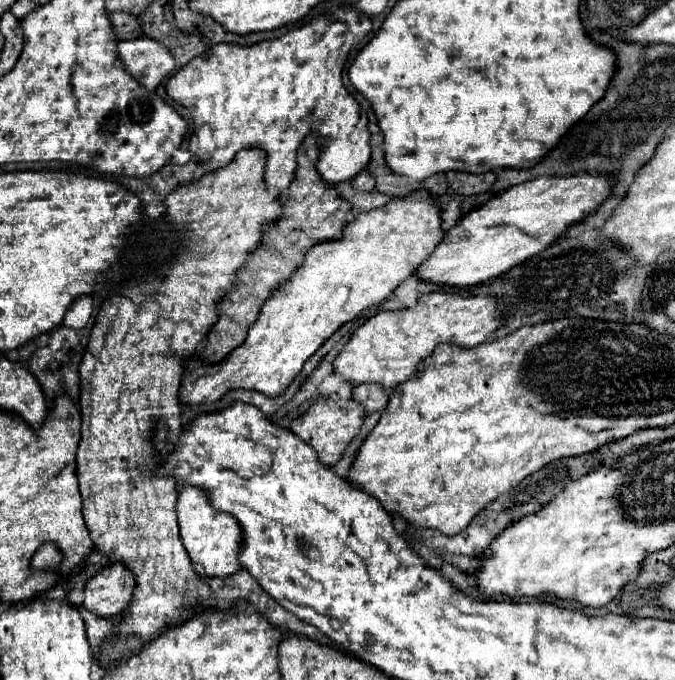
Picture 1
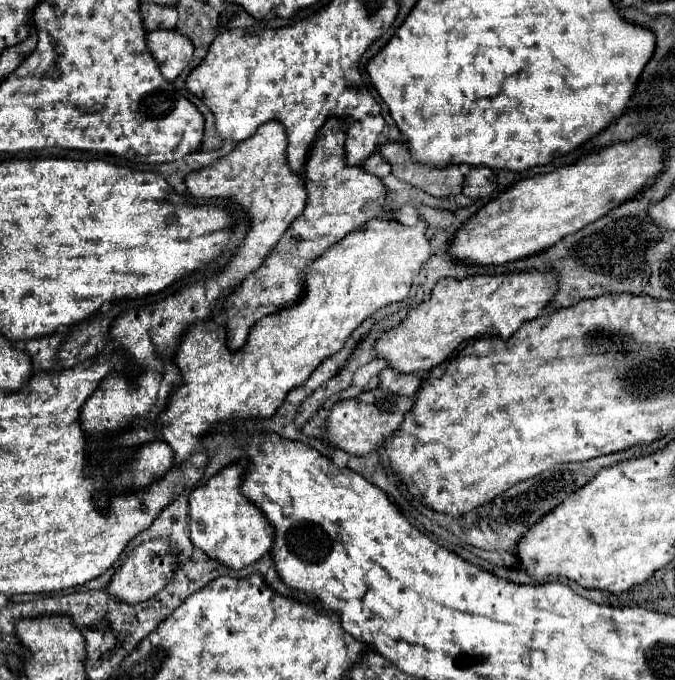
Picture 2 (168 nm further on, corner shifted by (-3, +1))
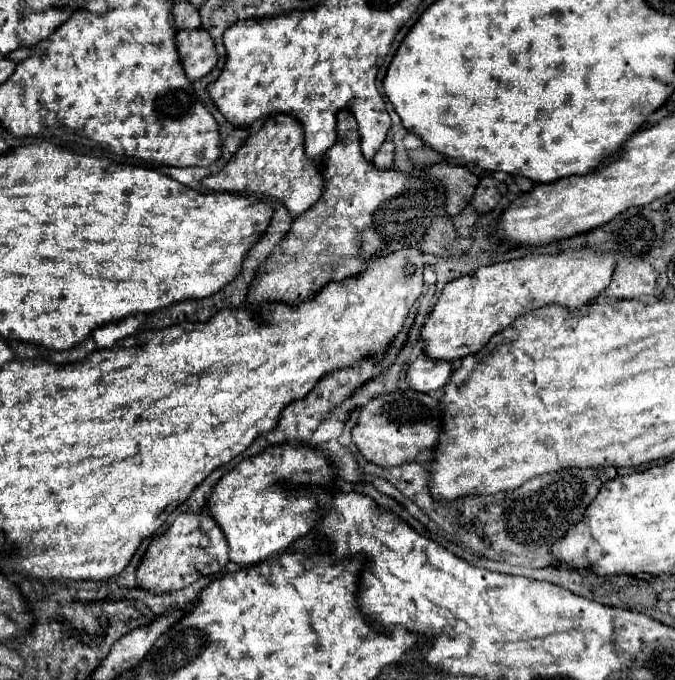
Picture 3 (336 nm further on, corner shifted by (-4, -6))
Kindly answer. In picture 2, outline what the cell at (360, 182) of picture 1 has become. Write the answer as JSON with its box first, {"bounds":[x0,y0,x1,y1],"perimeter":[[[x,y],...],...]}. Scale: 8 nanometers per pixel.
{"bounds":[363,150,391,178],"perimeter":[[[379,150],[373,152],[373,154],[363,162],[363,168],[365,168],[369,174],[379,176],[379,178],[385,178],[385,176],[391,174],[391,164],[387,164],[387,160],[381,158]]]}

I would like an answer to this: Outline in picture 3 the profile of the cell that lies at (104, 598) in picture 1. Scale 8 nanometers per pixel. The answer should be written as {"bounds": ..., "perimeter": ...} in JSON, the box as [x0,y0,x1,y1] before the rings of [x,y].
{"bounds":[136,513,228,595],"perimeter":[[[182,513],[176,517],[172,527],[164,535],[154,537],[150,541],[136,571],[136,587],[150,591],[154,595],[180,591],[200,577],[214,577],[216,573],[222,573],[226,563],[228,563],[228,545],[214,519],[210,519],[206,513],[204,515]]]}

